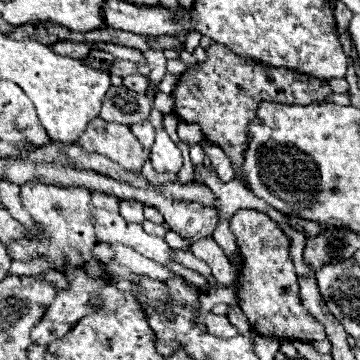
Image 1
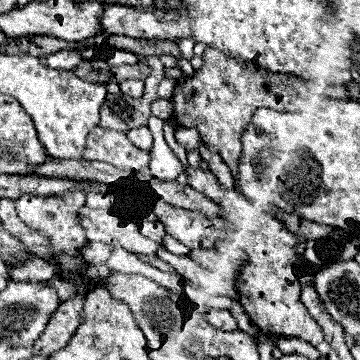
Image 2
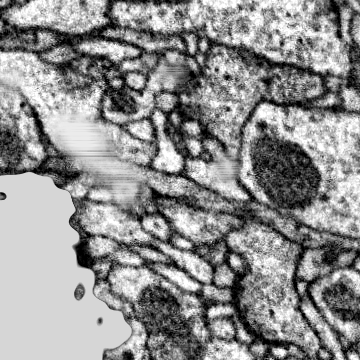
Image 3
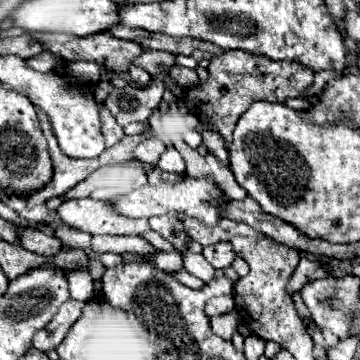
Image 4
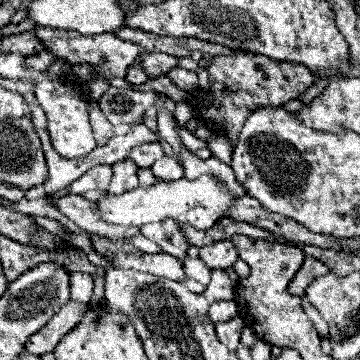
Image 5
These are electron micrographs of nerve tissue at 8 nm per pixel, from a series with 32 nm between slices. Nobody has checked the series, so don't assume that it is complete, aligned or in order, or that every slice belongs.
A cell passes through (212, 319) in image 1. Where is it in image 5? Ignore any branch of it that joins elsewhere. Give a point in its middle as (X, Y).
(230, 336)

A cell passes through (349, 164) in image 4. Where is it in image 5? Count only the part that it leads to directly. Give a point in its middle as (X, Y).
(330, 184)

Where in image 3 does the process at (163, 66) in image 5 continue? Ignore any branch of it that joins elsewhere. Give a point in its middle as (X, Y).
(147, 62)

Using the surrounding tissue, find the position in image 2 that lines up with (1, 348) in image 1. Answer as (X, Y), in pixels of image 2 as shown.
(5, 357)

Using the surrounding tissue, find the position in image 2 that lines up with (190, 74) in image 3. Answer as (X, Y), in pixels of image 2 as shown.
(187, 81)

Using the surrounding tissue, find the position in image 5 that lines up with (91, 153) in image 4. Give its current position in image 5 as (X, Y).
(82, 151)

